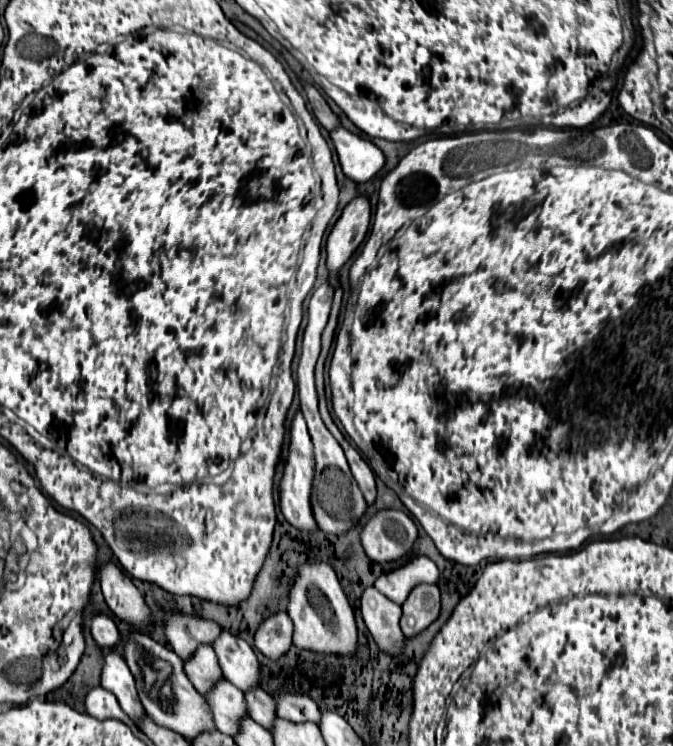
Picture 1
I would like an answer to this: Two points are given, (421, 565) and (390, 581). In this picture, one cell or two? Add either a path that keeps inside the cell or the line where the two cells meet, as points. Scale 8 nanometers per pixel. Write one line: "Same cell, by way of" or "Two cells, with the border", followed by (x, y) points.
Same cell, by way of (406, 576)

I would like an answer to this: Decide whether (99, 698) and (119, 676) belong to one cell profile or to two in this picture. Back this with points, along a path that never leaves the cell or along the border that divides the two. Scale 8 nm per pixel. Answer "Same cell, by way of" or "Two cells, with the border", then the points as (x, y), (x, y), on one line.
Two cells, with the border (99, 685), (114, 694), (122, 710), (137, 725)

